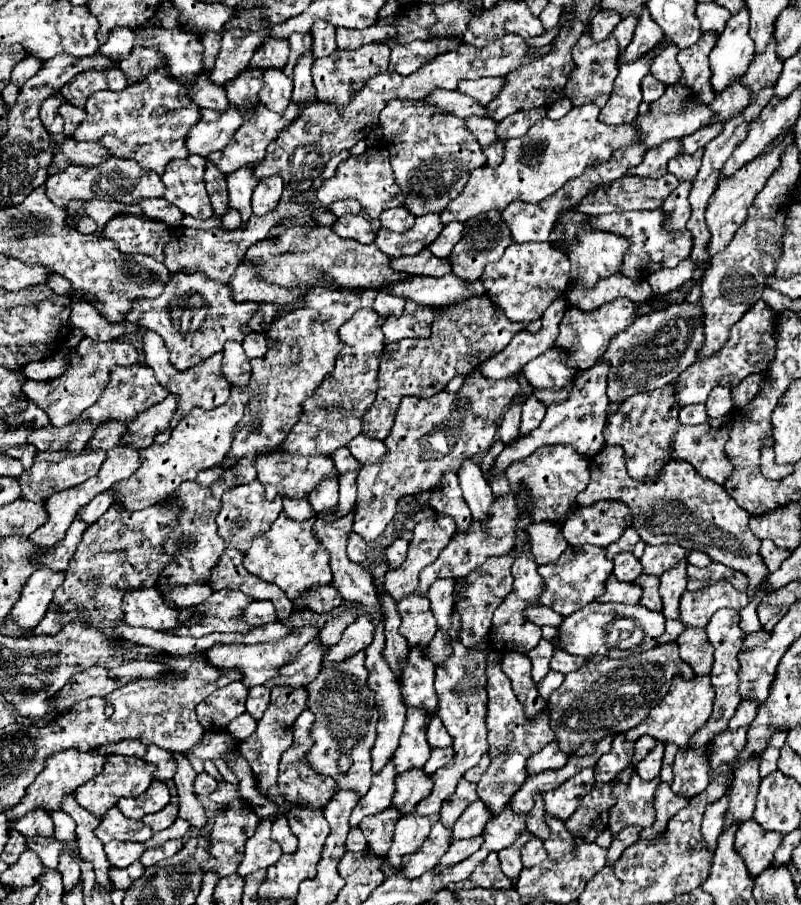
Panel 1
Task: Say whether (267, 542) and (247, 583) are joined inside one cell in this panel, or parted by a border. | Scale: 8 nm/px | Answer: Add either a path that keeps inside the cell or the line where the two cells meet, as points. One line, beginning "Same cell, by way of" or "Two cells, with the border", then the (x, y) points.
Two cells, with the border (244, 553), (243, 566), (251, 574), (258, 576), (265, 582), (276, 584), (284, 592), (284, 595), (287, 595), (289, 600), (294, 601)

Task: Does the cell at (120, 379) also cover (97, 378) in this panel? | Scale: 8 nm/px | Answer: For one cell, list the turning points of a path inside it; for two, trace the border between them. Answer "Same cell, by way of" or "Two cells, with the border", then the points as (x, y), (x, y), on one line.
Two cells, with the border (82, 415), (87, 408), (90, 408), (99, 400), (103, 390), (105, 390), (109, 383), (111, 372), (116, 367), (127, 367), (143, 362)

